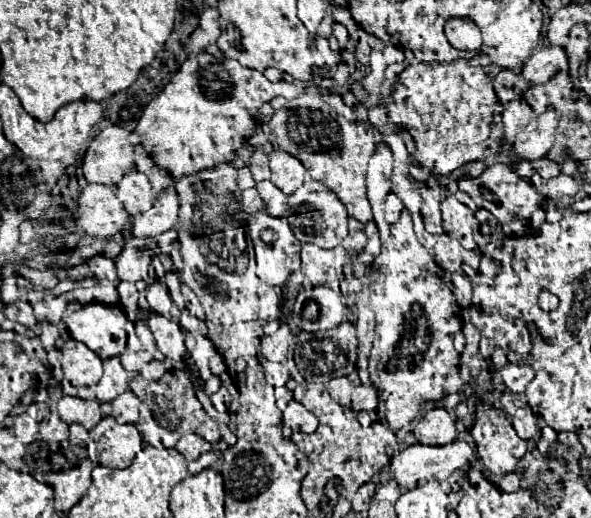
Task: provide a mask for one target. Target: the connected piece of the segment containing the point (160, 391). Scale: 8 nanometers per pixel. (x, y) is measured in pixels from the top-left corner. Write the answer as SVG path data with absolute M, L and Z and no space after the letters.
M174 367L172 373L166 373L164 381L146 381L140 375L136 375L130 381L130 391L144 405L144 409L140 409L140 431L150 445L174 447L180 435L184 433L196 433L210 441L212 445L218 443L220 439L218 423L202 411L202 405L196 395L198 393L196 379L192 379L186 371L180 371L180 367Z

